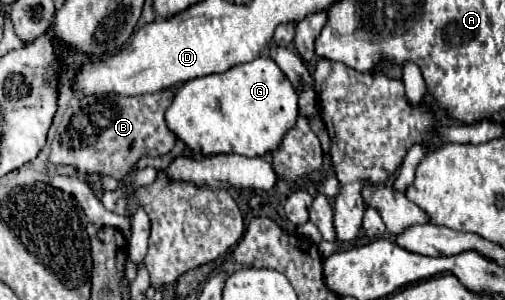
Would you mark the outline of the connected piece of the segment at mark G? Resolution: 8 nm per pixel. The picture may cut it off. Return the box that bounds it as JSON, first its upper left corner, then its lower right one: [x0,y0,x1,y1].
[166,56,298,156]

